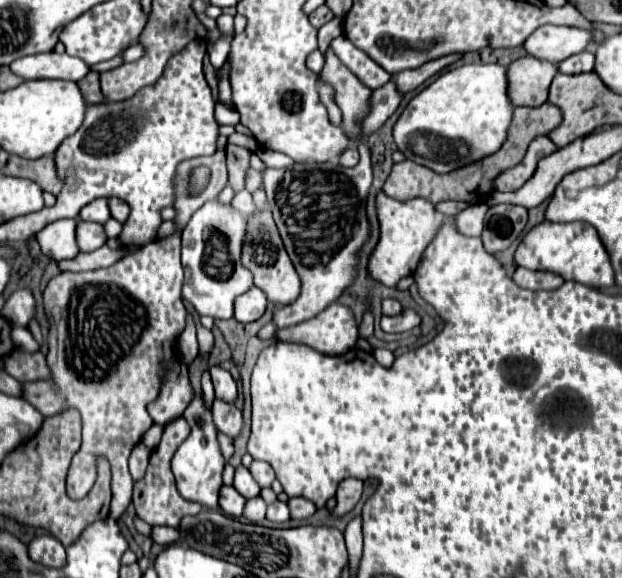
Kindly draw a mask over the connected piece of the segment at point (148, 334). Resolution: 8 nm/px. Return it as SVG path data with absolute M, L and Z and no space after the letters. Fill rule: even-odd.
M217 150L213 156L197 156L197 158L191 158L191 160L183 160L183 162L177 166L175 182L173 182L173 184L175 184L175 202L173 202L173 208L177 210L177 216L173 218L173 222L175 222L175 228L177 228L177 230L175 230L171 236L167 236L167 238L163 238L163 240L157 240L157 242L151 242L151 244L147 244L147 246L141 246L137 252L125 256L123 260L119 260L117 264L113 264L113 266L109 266L109 268L101 268L101 270L93 270L93 272L63 272L63 274L57 274L55 278L49 280L49 284L45 286L45 292L43 292L43 308L53 310L53 340L49 338L49 358L47 358L49 368L53 370L53 378L51 378L51 380L43 380L43 382L39 380L39 382L23 382L23 384L21 384L21 398L23 398L25 402L29 402L29 404L33 404L33 408L37 408L43 416L53 416L53 414L57 414L57 412L61 412L61 410L67 410L67 408L77 408L77 410L81 412L81 418L83 418L83 446L81 446L81 450L79 450L81 454L75 454L75 458L73 458L73 462L71 462L69 476L67 476L67 494L69 494L69 498L73 498L73 500L83 498L83 496L91 490L96 481L97 457L100 455L105 456L105 458L109 460L109 464L111 464L112 499L110 502L109 516L115 518L115 520L117 520L117 518L125 512L125 508L129 506L129 502L131 502L131 492L133 492L133 478L131 478L129 468L127 468L127 458L129 458L133 446L141 442L143 434L145 434L145 432L151 428L151 424L153 424L151 416L147 414L147 404L153 402L155 396L159 394L159 364L165 360L165 350L163 350L163 348L165 348L165 344L171 344L171 348L173 348L175 342L171 342L171 340L177 340L177 336L185 330L185 306L183 306L183 302L181 302L183 266L181 266L181 260L179 260L181 232L183 232L183 228L185 228L185 224L188 223L191 216L199 210L207 200L215 200L215 198L219 196L219 192L225 188L225 184L227 184L225 152L223 152L223 150ZM201 164L211 170L211 182L209 182L209 186L207 186L199 196L191 198L191 196L187 194L189 172L191 172L191 168L201 166ZM123 324L127 324L127 356L123 356Z

